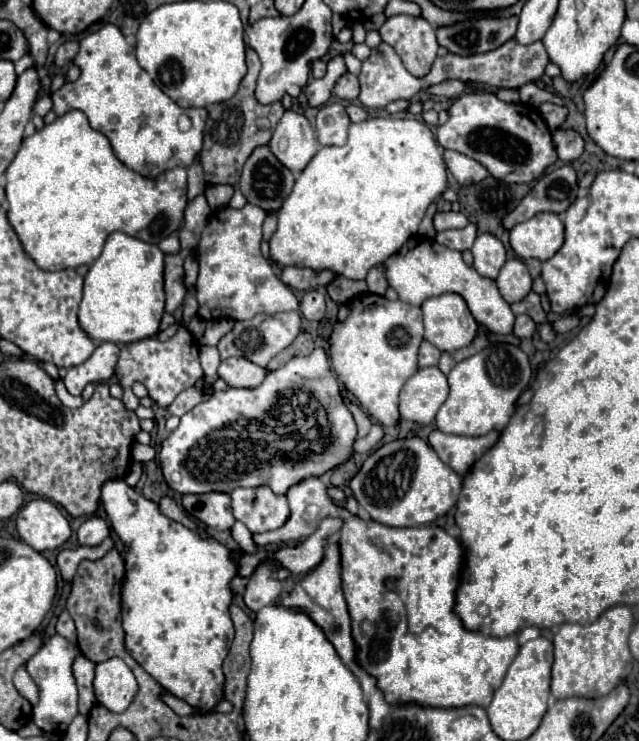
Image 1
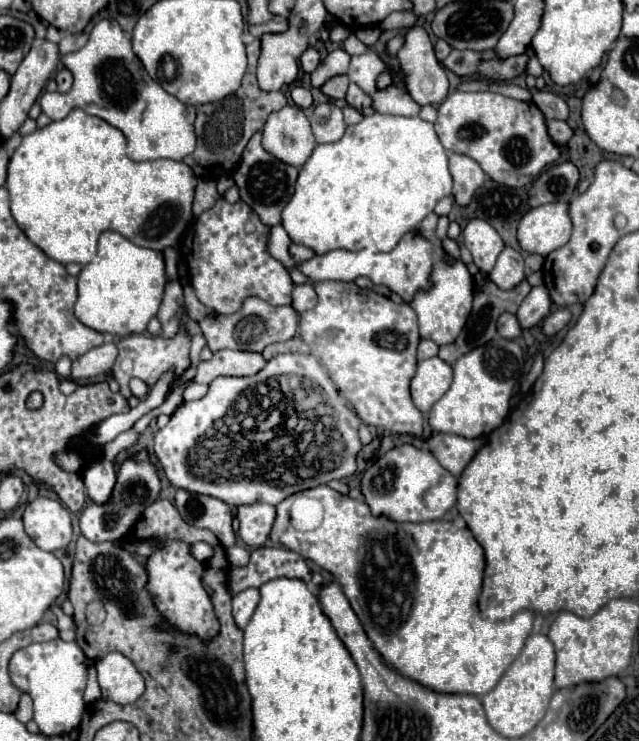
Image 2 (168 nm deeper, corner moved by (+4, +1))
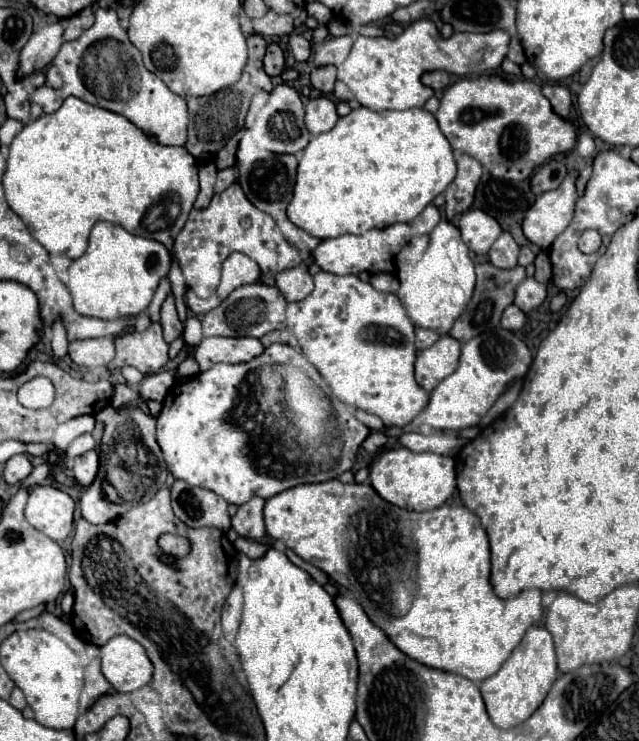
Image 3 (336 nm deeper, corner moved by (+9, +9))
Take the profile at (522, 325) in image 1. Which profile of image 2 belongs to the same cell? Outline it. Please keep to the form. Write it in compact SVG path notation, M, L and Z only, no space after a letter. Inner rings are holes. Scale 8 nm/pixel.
M544 285L532 287L532 291L522 301L516 313L522 329L530 329L536 323L540 323L550 313L550 307L552 307L552 299L548 297L548 289L544 289Z

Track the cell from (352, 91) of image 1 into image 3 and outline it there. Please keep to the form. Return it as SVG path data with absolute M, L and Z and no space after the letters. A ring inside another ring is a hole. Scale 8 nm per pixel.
M325 65L325 67L317 67L311 73L311 85L321 91L321 93L331 93L333 85L337 81L337 67L333 65Z

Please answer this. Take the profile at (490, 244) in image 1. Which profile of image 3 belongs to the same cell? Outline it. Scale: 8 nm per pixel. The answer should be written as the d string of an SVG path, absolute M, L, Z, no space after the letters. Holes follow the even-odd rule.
M469 209L459 219L463 243L477 255L487 255L495 239L501 235L499 223L481 209Z

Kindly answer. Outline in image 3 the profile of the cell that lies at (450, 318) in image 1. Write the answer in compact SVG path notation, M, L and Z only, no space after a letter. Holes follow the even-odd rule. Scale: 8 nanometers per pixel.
M447 221L437 223L437 227L431 231L429 249L419 259L419 263L405 277L401 277L401 285L397 291L399 301L403 303L409 319L417 327L447 335L455 319L463 313L475 289L475 265L467 253L469 249L461 241L459 229Z

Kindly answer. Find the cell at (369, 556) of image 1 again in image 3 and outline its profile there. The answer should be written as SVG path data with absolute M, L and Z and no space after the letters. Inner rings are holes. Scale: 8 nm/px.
M337 479L331 481L323 481L323 483L311 483L311 485L297 485L293 489L287 489L271 499L267 499L265 503L265 528L266 535L275 541L283 541L289 549L293 549L303 561L319 567L321 571L325 571L335 583L339 583L341 587L345 587L349 593L355 595L355 599L361 603L361 607L365 609L367 617L391 639L391 643L403 651L407 657L431 667L431 669L441 669L447 673L457 673L463 675L475 683L495 675L499 671L499 667L503 665L503 661L507 661L507 657L511 655L511 651L519 645L519 641L523 639L525 631L529 629L529 625L533 625L535 621L539 621L543 607L541 607L541 591L537 589L529 589L523 591L523 595L515 597L515 599L499 599L495 597L491 583L489 583L489 539L485 529L481 527L479 519L475 513L471 513L465 505L441 505L433 511L425 511L425 513L415 513L415 511L407 511L401 507L395 507L387 501L383 501L373 487L369 485L345 485L339 483Z

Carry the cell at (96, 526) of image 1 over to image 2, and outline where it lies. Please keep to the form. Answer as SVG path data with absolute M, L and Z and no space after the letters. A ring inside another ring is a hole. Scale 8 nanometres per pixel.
M146 449L136 451L132 457L124 459L120 463L118 475L116 475L116 485L112 489L112 497L104 505L88 505L84 507L80 515L80 529L82 535L88 537L90 541L118 541L122 539L130 527L136 523L136 519L142 515L142 511L158 499L162 489L162 481L158 475L158 469L154 461L150 459L150 453Z

